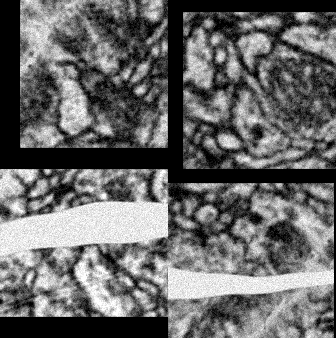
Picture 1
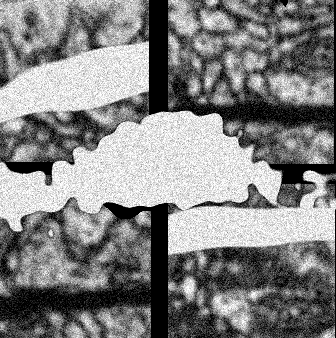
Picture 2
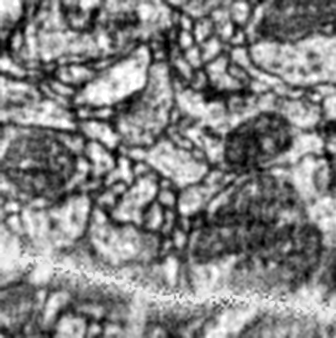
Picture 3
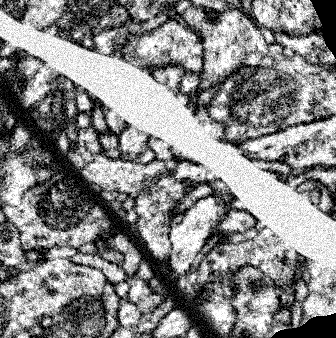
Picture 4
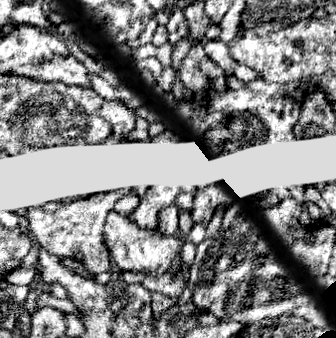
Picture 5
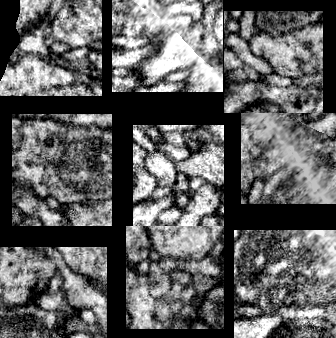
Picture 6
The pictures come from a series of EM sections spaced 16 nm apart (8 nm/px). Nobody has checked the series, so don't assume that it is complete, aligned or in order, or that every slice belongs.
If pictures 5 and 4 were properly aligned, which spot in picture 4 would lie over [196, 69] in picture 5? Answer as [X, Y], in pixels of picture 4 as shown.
[126, 252]

